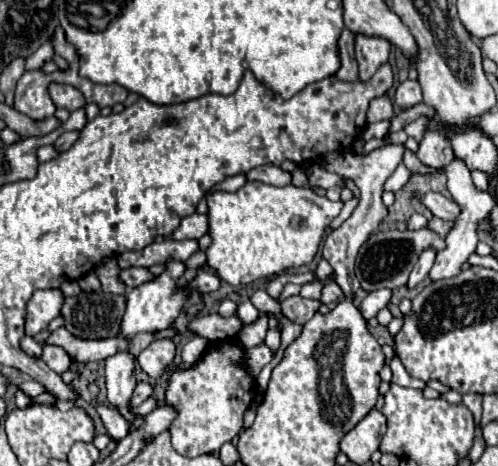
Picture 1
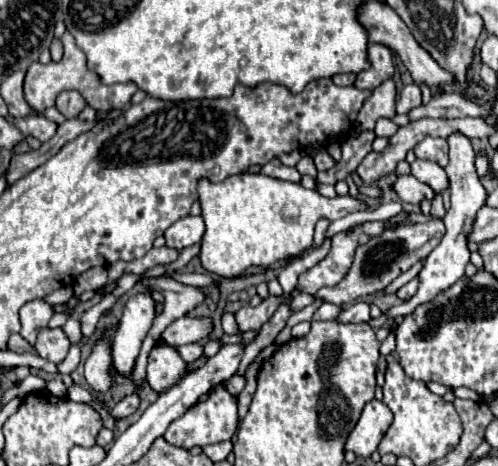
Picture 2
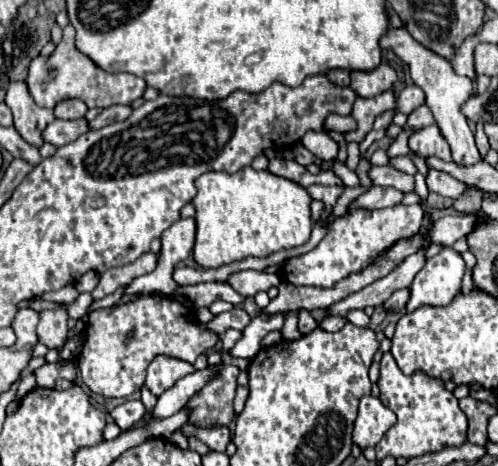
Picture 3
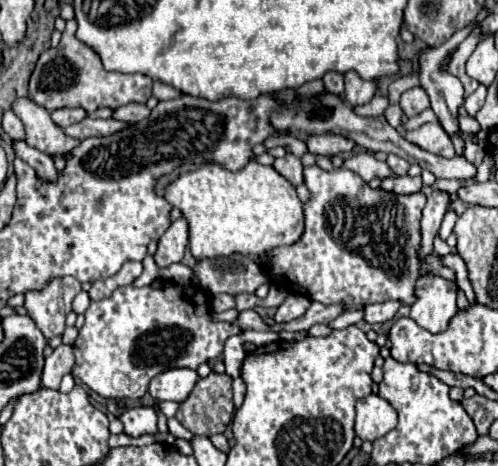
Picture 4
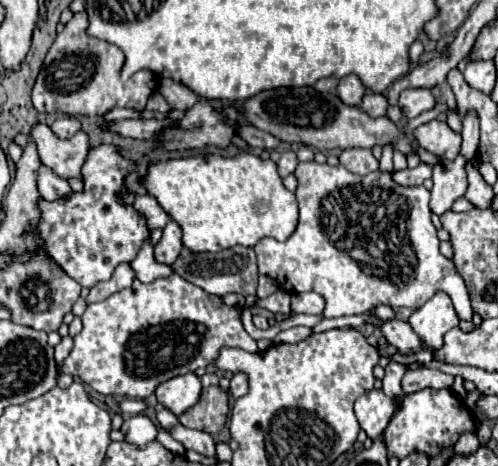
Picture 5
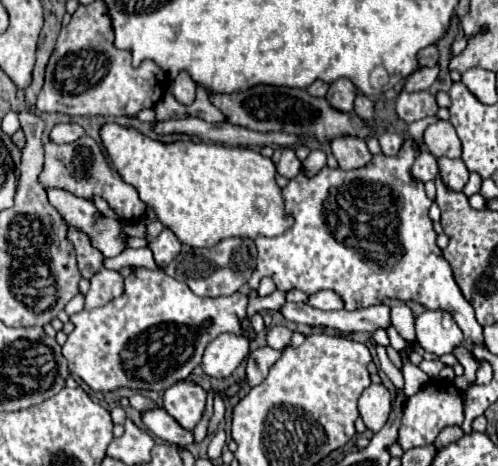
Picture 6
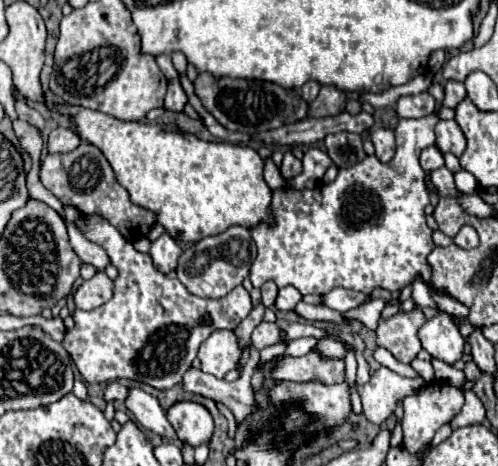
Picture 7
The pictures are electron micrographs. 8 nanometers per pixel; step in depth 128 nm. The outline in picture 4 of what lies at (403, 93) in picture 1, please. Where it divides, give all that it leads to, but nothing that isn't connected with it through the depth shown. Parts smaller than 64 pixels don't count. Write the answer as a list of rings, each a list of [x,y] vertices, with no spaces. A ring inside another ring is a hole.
[[[416,86],[416,88],[412,88],[412,90],[406,90],[406,92],[402,94],[402,98],[400,98],[400,108],[404,110],[404,114],[406,114],[408,118],[410,118],[410,116],[416,116],[416,114],[420,114],[422,110],[430,108],[428,94],[426,94],[420,86]]]

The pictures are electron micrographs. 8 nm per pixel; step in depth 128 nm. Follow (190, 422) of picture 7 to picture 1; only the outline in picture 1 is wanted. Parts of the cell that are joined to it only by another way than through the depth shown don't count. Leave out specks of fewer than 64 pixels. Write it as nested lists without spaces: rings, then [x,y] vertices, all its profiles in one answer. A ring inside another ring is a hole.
[[[154,340],[138,358],[142,370],[150,376],[150,378],[160,378],[172,364],[176,358],[176,346],[172,340]]]

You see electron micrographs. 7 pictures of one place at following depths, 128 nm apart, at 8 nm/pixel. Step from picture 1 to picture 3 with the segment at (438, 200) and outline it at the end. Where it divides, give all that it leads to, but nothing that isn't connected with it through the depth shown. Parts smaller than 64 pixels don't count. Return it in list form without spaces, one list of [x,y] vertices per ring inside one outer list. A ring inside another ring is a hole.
[[[370,166],[368,170],[368,178],[372,180],[372,184],[378,186],[392,186],[392,188],[400,188],[402,192],[412,192],[414,190],[414,176],[408,176],[404,172],[398,172],[392,166]]]

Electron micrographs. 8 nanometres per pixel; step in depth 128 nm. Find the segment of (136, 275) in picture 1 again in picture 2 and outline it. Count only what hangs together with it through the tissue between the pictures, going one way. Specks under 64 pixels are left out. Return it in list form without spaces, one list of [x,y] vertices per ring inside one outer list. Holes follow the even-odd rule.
[[[162,276],[162,278],[148,278],[148,280],[142,280],[142,284],[146,284],[152,290],[158,290],[164,296],[164,312],[154,320],[154,324],[152,324],[152,328],[146,334],[146,340],[142,344],[136,368],[132,372],[132,380],[134,380],[136,386],[142,386],[144,380],[146,380],[146,360],[148,360],[148,354],[154,348],[154,344],[158,342],[160,334],[164,332],[164,328],[172,320],[182,318],[188,312],[192,312],[206,298],[206,294],[200,288],[184,286],[184,284],[176,282],[174,278],[166,278],[166,276]]]

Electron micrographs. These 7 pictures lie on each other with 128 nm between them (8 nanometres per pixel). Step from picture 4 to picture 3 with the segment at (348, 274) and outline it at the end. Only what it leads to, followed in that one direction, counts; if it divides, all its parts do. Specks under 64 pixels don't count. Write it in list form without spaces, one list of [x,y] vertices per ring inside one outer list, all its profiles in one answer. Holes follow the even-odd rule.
[[[312,184],[306,188],[306,192],[310,194],[310,198],[322,200],[324,202],[324,212],[322,212],[322,220],[328,220],[328,216],[332,214],[332,208],[336,204],[336,200],[340,198],[340,194],[344,192],[344,184],[340,186],[324,186],[324,184]],[[396,204],[390,208],[368,210],[368,222],[364,224],[330,224],[320,244],[304,256],[286,260],[286,264],[282,264],[282,268],[278,270],[278,276],[282,282],[294,284],[294,286],[332,288],[336,282],[348,278],[350,274],[362,272],[380,254],[388,252],[398,240],[408,240],[416,236],[416,232],[420,230],[422,216],[424,216],[424,210],[420,204],[412,204],[412,206]]]

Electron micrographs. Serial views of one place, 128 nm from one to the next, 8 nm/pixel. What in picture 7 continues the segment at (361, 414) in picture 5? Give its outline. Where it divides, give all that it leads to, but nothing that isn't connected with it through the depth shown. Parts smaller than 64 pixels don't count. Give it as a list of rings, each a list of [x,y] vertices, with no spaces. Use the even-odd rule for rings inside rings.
[[[380,366],[360,388],[364,416],[374,424],[382,424],[394,412],[402,398],[420,392],[424,386],[426,382],[422,378],[410,380]]]

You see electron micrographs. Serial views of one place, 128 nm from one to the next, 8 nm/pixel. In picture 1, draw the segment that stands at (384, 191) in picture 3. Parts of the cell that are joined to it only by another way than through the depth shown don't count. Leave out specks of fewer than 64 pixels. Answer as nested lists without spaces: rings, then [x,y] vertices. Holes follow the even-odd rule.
[[[246,182],[236,192],[214,190],[206,194],[208,202],[208,234],[212,244],[206,250],[206,264],[228,284],[242,286],[258,278],[268,278],[284,272],[292,266],[310,264],[318,252],[320,240],[330,222],[340,214],[344,202],[332,202],[326,196],[318,196],[312,188],[298,186],[272,186],[264,182]]]

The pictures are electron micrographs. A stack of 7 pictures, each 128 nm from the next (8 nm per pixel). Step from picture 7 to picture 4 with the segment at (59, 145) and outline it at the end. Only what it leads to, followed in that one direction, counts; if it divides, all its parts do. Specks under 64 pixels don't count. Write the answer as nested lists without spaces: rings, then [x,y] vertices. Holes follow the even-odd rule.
[[[60,108],[52,112],[52,122],[60,128],[68,128],[84,118],[86,118],[86,112],[82,108]]]

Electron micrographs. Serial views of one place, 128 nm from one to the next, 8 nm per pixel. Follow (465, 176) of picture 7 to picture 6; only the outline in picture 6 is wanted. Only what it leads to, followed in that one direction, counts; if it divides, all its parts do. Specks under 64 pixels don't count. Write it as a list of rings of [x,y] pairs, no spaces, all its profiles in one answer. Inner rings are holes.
[[[472,172],[462,192],[464,192],[466,196],[472,196],[472,194],[476,194],[476,192],[480,192],[480,184],[482,184],[482,178],[480,178],[480,174],[476,174],[476,172]]]

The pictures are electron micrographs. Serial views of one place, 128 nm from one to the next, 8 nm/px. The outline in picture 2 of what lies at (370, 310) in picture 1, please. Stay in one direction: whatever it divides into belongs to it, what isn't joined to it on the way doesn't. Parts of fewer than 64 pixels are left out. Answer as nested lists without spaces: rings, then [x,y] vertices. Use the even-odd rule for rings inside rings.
[[[421,260],[417,262],[414,266],[412,266],[407,272],[403,273],[402,276],[399,276],[388,286],[388,292],[386,294],[394,294],[402,284],[406,284],[406,282],[409,282],[412,280],[415,276],[419,274],[422,267],[424,265],[424,260]],[[358,302],[358,304],[346,308],[344,312],[340,312],[336,320],[340,324],[348,324],[348,322],[368,322],[370,320],[370,308],[368,308],[366,302]]]

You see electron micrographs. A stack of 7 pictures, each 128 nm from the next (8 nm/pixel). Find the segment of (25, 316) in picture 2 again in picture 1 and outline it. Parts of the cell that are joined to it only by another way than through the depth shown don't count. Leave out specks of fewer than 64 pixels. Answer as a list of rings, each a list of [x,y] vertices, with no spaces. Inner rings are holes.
[[[36,290],[26,304],[26,336],[36,336],[60,314],[64,296],[60,290]]]

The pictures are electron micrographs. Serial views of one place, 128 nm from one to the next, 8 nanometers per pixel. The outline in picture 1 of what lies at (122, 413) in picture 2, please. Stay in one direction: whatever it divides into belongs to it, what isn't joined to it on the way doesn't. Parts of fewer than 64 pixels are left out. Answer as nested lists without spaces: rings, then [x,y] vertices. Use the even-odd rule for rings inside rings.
[[[138,382],[136,384],[136,388],[134,388],[134,394],[132,394],[132,398],[130,398],[130,406],[134,408],[134,406],[140,406],[146,398],[150,398],[154,394],[154,390],[152,390],[152,386],[150,384],[146,384],[146,382]]]

